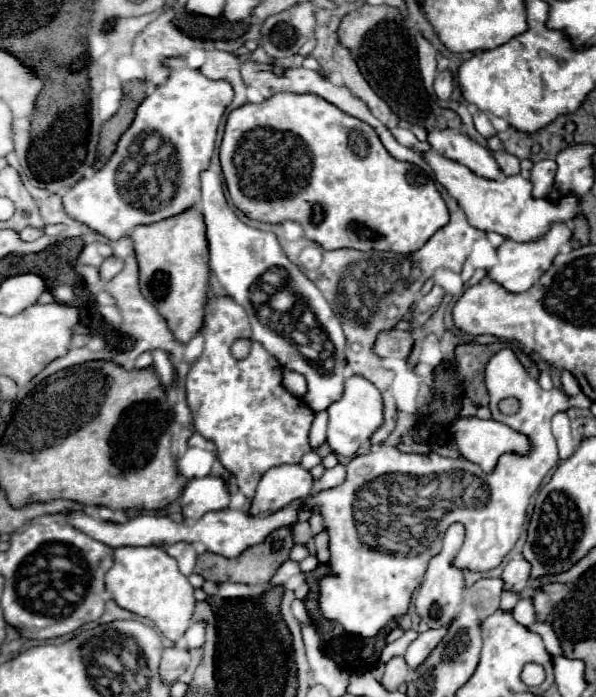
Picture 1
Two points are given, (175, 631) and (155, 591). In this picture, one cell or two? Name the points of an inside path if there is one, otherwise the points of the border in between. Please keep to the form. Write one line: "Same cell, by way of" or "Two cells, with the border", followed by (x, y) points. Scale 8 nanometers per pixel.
Same cell, by way of (168, 611)

